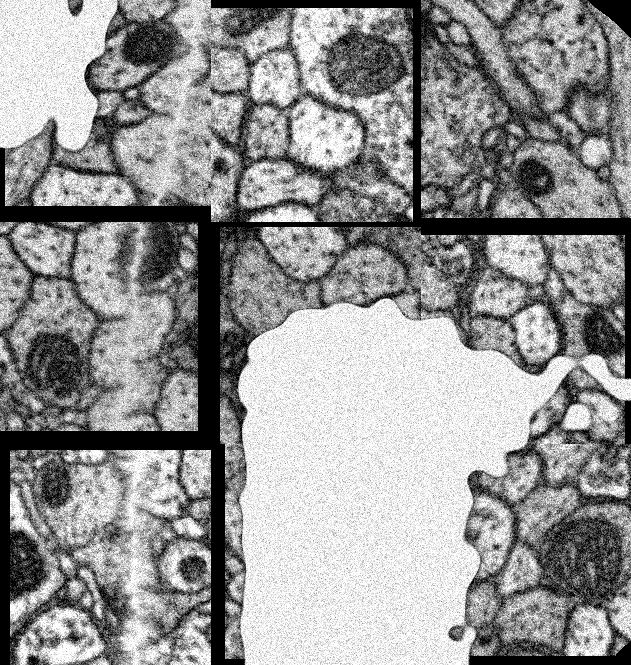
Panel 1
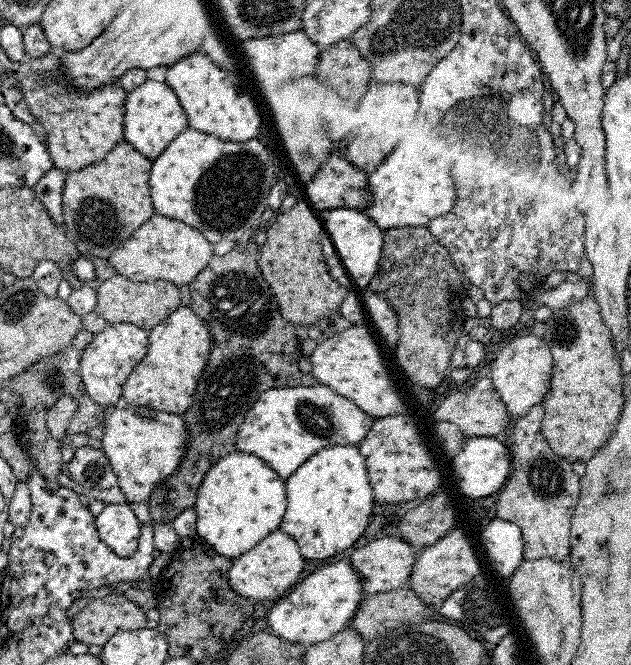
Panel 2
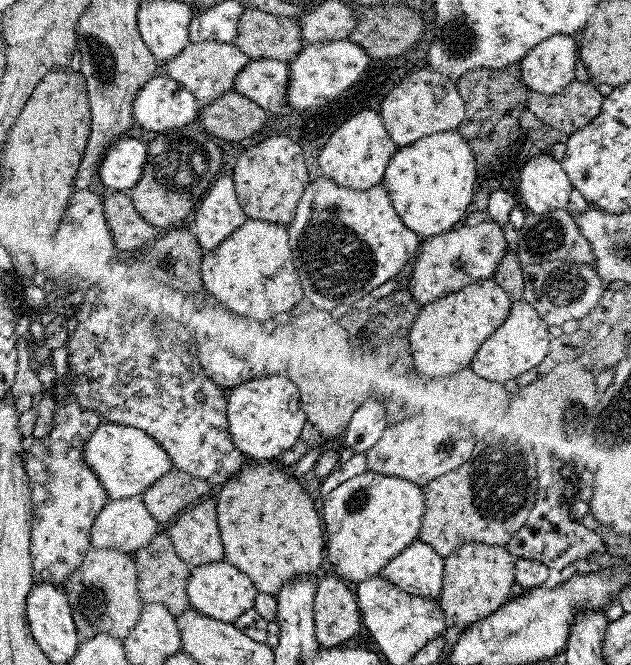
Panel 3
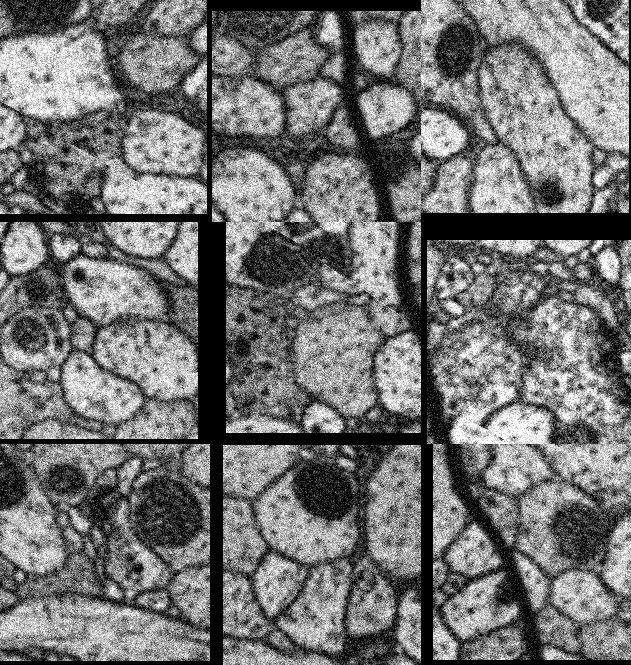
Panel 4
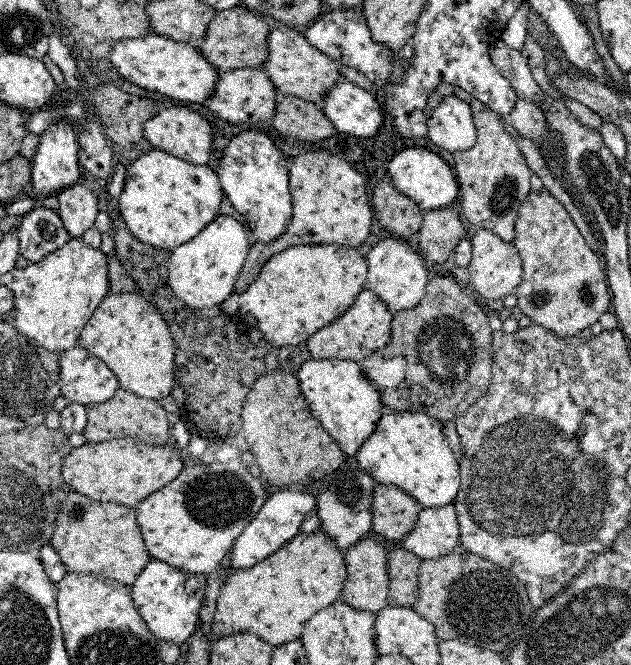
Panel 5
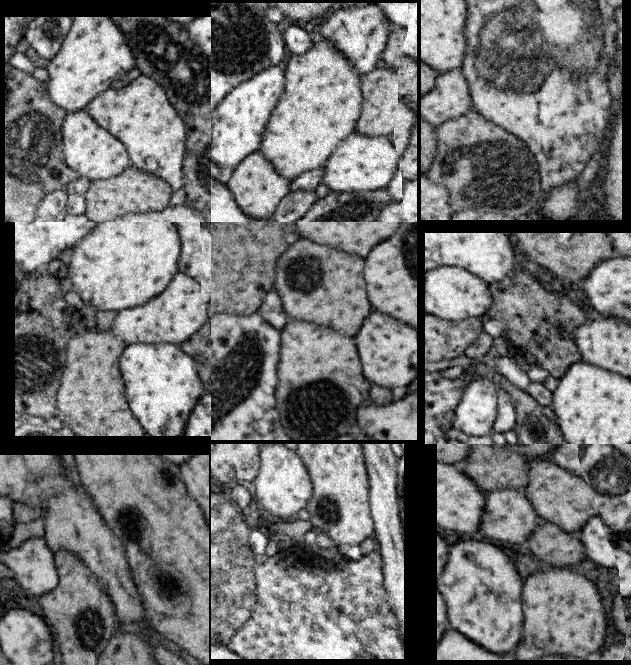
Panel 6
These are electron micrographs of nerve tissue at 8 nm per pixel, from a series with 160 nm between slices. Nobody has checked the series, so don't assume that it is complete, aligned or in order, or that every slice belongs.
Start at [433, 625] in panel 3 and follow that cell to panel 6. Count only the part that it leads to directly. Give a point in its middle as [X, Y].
[238, 123]

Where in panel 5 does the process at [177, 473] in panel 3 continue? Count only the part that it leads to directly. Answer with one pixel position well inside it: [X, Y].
[394, 511]

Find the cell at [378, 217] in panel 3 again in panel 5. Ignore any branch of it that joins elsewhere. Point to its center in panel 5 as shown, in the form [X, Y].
[204, 273]

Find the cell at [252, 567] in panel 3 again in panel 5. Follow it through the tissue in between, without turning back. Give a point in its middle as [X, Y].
[274, 600]

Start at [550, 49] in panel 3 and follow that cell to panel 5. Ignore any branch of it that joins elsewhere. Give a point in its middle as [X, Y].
[23, 81]

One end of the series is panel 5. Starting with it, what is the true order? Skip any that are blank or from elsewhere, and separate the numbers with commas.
5, 6, 2, 1, 4, 3

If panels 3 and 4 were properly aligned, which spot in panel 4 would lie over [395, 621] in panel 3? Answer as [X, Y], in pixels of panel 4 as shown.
[320, 618]

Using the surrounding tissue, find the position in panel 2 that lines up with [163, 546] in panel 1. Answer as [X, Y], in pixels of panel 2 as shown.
[79, 428]

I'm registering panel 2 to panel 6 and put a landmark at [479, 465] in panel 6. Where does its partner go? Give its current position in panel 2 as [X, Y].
[349, 629]

